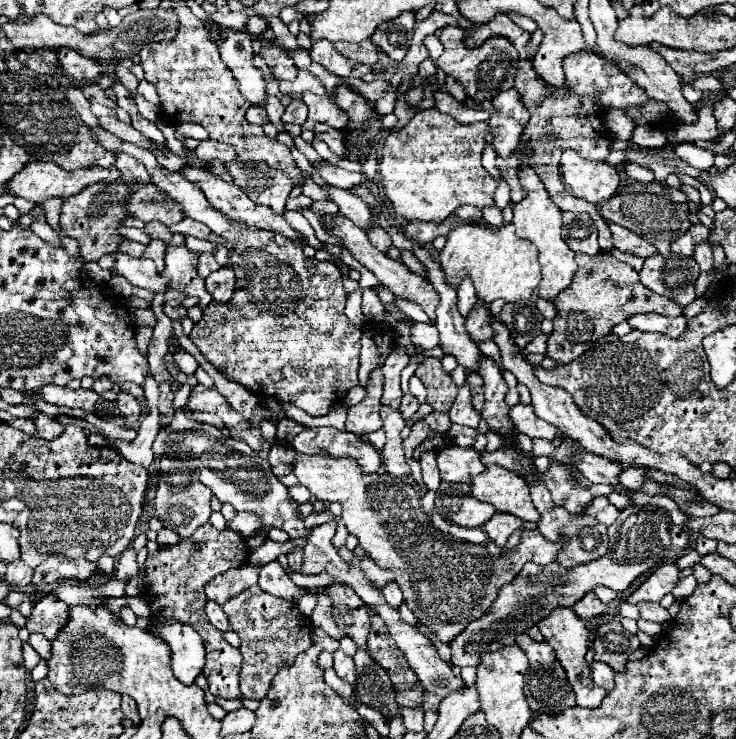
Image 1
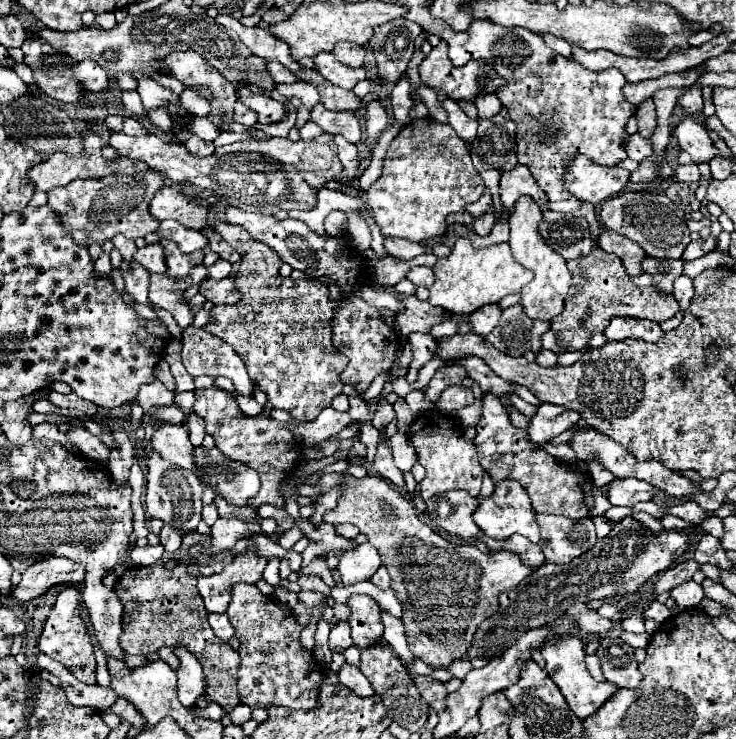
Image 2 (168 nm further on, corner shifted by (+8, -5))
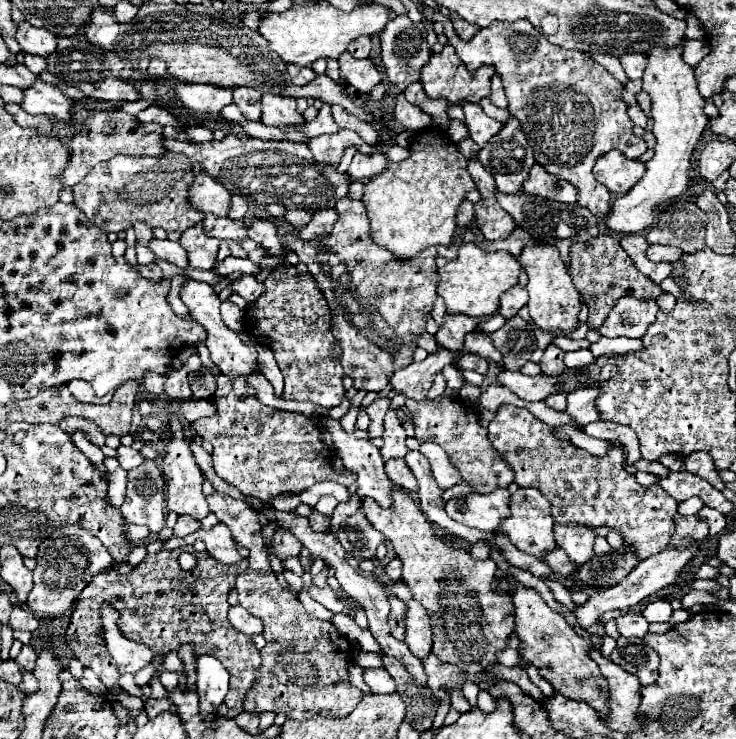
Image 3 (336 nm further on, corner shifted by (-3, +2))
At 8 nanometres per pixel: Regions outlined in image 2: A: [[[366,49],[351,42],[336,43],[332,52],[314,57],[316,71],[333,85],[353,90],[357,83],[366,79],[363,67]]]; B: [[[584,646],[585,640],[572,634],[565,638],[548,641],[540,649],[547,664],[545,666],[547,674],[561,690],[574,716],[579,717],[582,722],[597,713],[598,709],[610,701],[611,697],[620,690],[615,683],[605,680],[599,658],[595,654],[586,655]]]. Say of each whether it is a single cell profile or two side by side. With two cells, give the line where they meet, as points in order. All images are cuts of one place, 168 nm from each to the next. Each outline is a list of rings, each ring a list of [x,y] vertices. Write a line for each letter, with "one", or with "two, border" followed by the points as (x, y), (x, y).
A: two, border (332, 52), (340, 62), (347, 66), (362, 66)
B: two, border (586, 655), (584, 660), (588, 671), (597, 680), (605, 680)

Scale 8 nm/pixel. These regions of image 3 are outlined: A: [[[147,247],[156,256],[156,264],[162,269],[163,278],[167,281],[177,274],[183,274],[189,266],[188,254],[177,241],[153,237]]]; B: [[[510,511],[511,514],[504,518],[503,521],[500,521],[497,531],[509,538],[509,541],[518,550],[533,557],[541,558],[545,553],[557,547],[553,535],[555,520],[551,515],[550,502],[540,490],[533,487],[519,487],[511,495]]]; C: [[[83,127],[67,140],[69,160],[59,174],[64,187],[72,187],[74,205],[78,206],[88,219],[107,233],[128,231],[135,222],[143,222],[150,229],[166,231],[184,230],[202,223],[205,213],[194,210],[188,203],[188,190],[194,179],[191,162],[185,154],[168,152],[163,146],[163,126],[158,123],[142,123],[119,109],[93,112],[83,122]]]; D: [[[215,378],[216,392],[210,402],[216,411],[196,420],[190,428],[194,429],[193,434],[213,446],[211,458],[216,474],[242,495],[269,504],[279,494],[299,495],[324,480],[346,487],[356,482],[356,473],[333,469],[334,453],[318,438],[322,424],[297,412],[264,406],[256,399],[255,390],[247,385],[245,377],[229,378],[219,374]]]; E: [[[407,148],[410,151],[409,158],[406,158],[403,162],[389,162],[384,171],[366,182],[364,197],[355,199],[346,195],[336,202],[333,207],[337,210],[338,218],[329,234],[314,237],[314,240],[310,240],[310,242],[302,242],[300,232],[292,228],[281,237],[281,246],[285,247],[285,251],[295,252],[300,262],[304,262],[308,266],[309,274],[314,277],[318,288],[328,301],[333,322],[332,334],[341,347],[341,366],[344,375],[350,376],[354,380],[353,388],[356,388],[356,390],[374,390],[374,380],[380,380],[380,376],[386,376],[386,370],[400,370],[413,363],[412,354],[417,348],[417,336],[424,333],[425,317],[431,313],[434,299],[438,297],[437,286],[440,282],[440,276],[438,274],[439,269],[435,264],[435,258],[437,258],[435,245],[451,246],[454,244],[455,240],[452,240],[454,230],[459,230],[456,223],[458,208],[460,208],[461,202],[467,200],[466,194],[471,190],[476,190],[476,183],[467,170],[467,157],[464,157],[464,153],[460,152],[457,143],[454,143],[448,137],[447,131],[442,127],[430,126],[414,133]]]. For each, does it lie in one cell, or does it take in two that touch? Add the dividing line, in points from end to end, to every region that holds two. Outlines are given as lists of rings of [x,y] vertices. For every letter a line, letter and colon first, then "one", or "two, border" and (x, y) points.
A: two, border (156, 258), (165, 259), (183, 270)
B: one
C: two, border (167, 152), (155, 156), (126, 154), (112, 156), (97, 163), (79, 181), (70, 186)
D: one
E: two, border (361, 199), (368, 219), (370, 237), (398, 258), (410, 258), (428, 246), (434, 247)

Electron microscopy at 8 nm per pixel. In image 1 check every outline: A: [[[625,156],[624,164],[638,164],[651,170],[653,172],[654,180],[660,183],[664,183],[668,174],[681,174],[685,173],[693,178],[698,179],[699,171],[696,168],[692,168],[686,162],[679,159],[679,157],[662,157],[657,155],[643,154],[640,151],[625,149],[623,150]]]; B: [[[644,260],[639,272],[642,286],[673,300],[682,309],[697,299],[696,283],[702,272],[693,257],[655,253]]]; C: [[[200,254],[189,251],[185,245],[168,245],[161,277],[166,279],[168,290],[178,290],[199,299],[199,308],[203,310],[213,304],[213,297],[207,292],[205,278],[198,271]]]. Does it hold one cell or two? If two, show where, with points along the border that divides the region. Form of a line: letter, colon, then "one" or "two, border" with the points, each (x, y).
A: one
B: one
C: one

